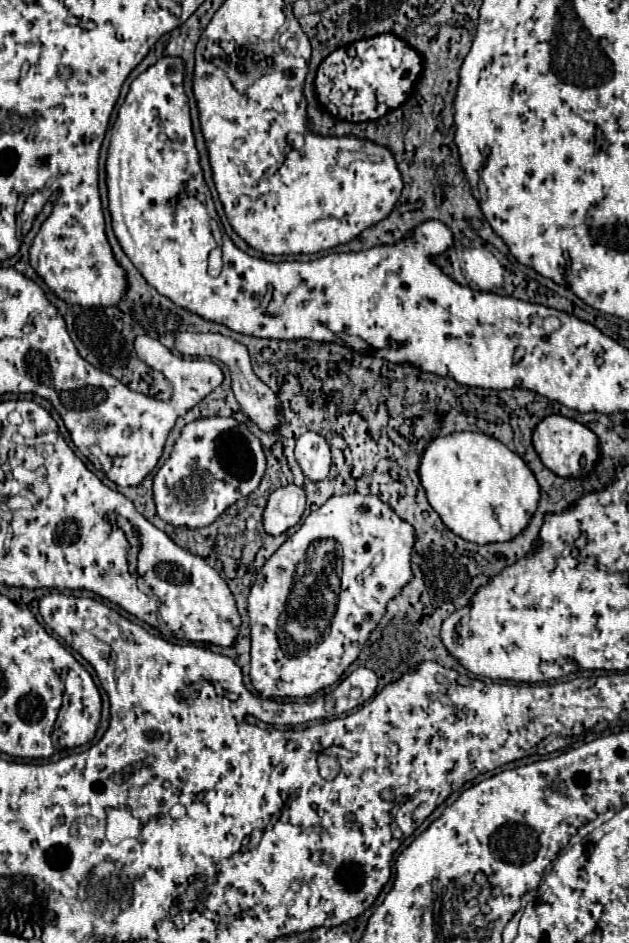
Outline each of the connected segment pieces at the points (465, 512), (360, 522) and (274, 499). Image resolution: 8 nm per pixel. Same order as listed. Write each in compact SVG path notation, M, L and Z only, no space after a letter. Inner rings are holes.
M452 432L426 444L418 478L444 526L468 542L490 544L518 536L538 508L538 482L524 460L482 432Z
M358 492L354 494L342 494L342 496L332 496L328 502L324 502L318 510L314 510L300 530L286 540L262 566L262 570L256 576L256 582L252 584L252 590L248 594L248 614L250 614L250 632L252 632L252 666L250 666L250 678L252 686L266 698L304 698L312 696L318 690L334 684L344 670L358 658L364 642L368 640L370 632L378 626L380 618L384 616L388 600L392 600L400 588L412 578L410 570L410 554L412 554L412 542L414 542L414 528L400 520L388 504L380 502L378 496L362 496Z
M289 484L287 488L275 490L270 494L262 514L264 530L270 536L284 534L288 528L298 524L304 508L306 508L306 493L302 486Z

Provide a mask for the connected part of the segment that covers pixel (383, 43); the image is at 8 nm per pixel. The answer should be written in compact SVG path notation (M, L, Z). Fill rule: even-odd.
M382 34L332 52L316 72L314 90L320 108L330 116L346 122L368 122L398 108L408 98L420 70L420 58L406 42L394 34Z

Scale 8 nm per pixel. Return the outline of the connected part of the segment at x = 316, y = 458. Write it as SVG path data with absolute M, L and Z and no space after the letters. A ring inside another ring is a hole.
M311 431L301 435L296 441L294 454L309 480L318 481L328 476L330 446L321 435Z

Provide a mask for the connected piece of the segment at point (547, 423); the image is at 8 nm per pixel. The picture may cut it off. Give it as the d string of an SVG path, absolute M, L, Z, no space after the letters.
M550 414L538 422L532 434L532 444L536 454L542 458L542 464L554 474L564 478L580 478L590 466L598 460L598 438L596 434L580 422L564 418L560 414Z

